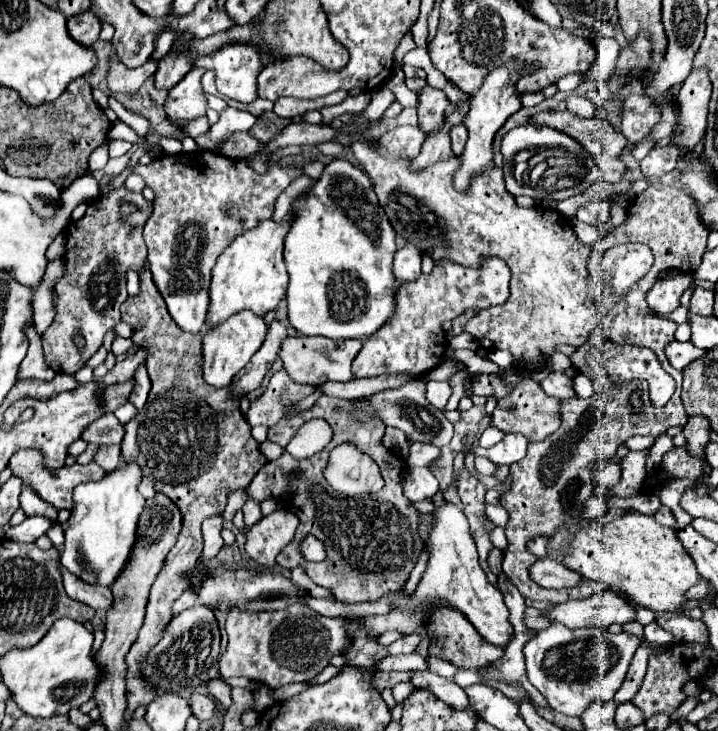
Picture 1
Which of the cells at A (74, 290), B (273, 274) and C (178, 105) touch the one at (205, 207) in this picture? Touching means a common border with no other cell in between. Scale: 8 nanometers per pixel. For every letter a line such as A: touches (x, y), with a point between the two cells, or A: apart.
A: touches (142, 232)
B: touches (217, 260)
C: apart

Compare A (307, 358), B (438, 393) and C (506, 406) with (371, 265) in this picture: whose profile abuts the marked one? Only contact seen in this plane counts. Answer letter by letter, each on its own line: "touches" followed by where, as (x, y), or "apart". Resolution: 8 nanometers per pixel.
A: touches (330, 337)
B: apart
C: apart

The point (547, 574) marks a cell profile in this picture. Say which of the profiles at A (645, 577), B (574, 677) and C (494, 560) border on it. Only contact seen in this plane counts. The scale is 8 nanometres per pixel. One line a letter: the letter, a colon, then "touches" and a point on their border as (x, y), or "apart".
A: touches (572, 569)
B: apart
C: apart

